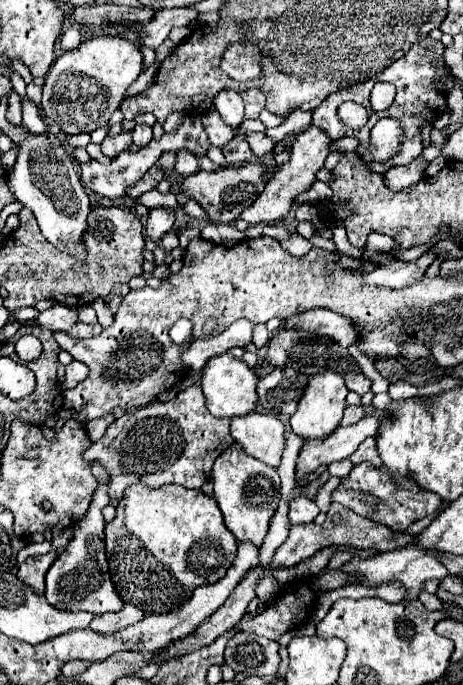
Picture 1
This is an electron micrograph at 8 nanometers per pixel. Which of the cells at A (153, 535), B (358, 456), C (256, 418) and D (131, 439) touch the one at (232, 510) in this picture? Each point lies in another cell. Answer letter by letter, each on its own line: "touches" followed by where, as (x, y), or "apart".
A: touches (223, 519)
B: apart
C: touches (254, 456)
D: touches (216, 459)

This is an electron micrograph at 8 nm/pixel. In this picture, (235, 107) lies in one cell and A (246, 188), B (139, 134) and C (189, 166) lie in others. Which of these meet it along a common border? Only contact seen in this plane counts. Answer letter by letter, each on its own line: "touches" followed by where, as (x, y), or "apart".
A: apart
B: apart
C: apart

